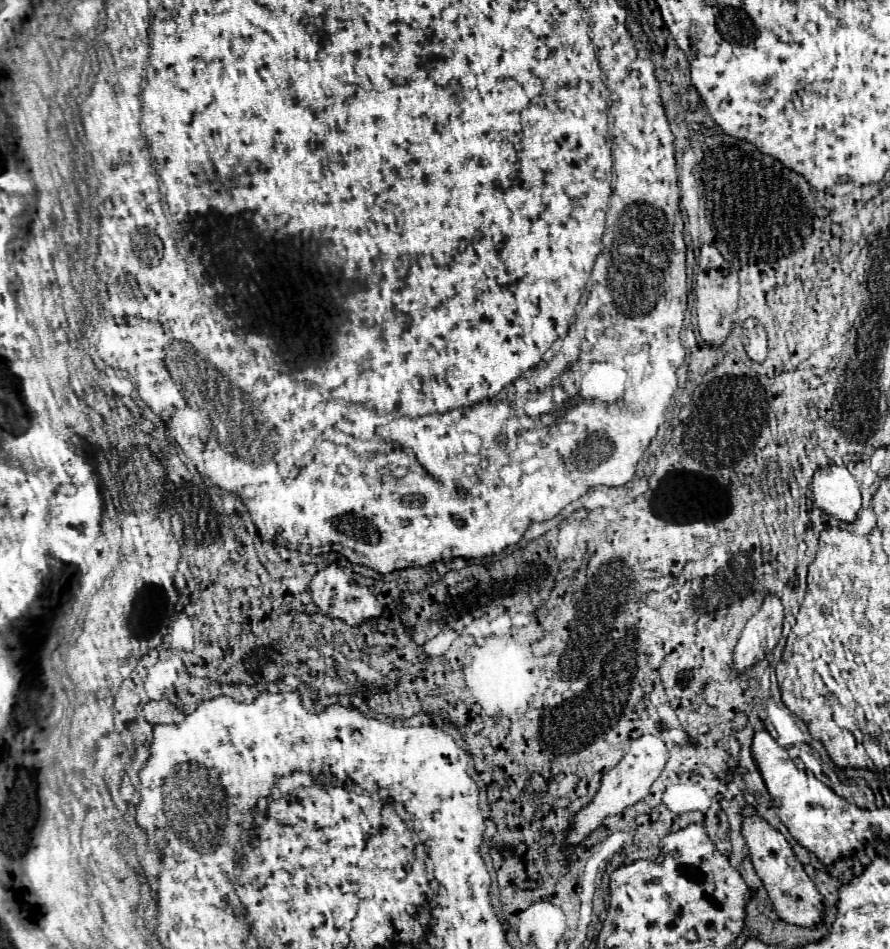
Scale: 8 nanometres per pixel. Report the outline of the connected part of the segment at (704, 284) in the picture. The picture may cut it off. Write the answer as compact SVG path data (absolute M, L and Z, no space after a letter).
M704 245L700 249L698 259L698 275L696 275L696 319L700 337L710 347L720 347L728 333L732 331L732 315L738 307L738 273L736 269L718 253L714 245Z

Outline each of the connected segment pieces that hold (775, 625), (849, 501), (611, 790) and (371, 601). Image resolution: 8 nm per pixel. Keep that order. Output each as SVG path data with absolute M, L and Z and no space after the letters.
M766 595L762 607L742 629L734 649L734 669L742 673L766 657L778 643L784 623L784 605L776 595Z
M826 465L816 469L812 483L812 499L818 509L830 517L852 523L860 509L860 491L856 479L846 467Z
M642 735L640 739L636 739L630 745L630 751L622 757L622 761L614 769L610 769L608 773L602 775L600 789L592 797L592 801L586 807L582 807L576 815L570 817L570 827L566 833L566 845L578 845L582 839L586 839L594 829L598 829L602 825L604 817L622 813L626 807L632 807L634 803L642 801L648 795L650 785L662 773L666 761L668 761L668 749L666 749L662 739L658 739L654 735Z
M328 565L322 571L318 571L312 581L310 581L310 593L312 593L312 601L318 605L318 609L322 613L326 613L328 617L336 617L346 621L348 625L360 625L362 621L368 619L376 619L382 615L382 605L378 603L378 599L374 597L374 593L368 587L358 585L354 579L350 579L340 567L336 565Z

